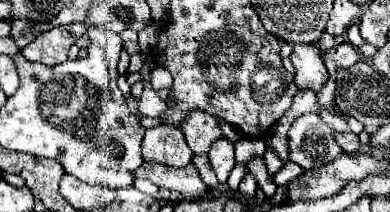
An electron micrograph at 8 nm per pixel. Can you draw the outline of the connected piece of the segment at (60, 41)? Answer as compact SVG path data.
M70 23L62 27L54 27L46 31L46 35L38 35L34 43L22 49L22 55L32 63L58 65L68 59L68 49L76 43L78 37L86 33L84 23Z

